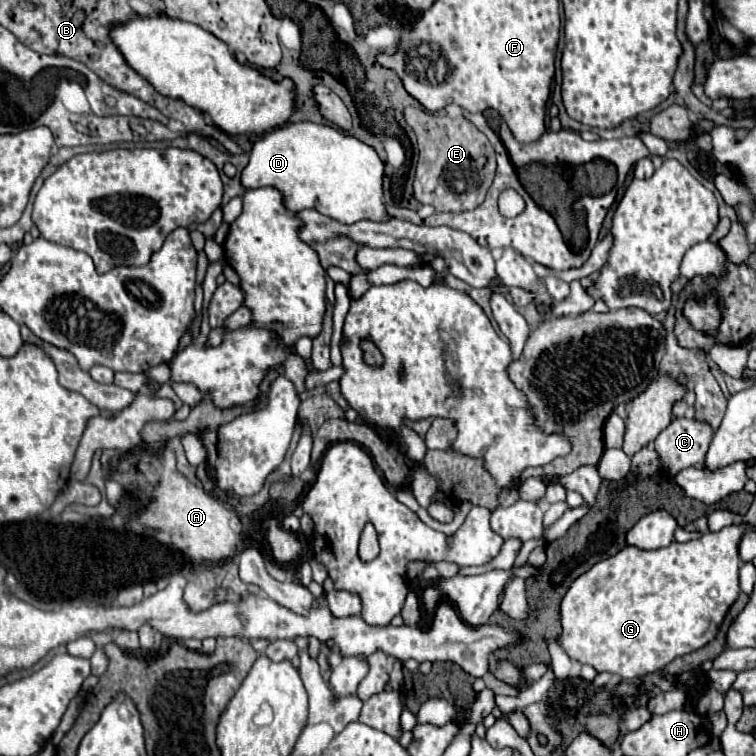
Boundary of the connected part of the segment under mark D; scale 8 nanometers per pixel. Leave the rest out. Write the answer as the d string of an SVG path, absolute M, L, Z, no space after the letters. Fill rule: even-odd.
M298 121L298 123L286 123L278 129L272 129L254 141L248 163L240 173L240 183L244 189L256 189L268 185L280 189L286 199L286 207L290 211L316 209L320 213L326 213L328 217L334 217L336 221L354 223L362 219L372 219L372 221L388 219L382 201L382 175L384 175L384 163L380 161L376 151L366 143L358 141L352 135L340 133L330 125Z

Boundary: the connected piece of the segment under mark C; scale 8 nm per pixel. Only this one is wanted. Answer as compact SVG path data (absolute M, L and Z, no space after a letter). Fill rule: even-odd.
M674 419L654 441L654 449L664 461L670 475L692 465L704 465L706 451L712 441L712 427L698 419Z

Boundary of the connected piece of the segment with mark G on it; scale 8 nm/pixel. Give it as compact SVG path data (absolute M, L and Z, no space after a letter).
M730 525L730 529L722 529L720 533L706 533L702 535L700 539L696 541L688 541L688 543L670 543L668 547L660 547L660 549L652 549L652 551L646 551L646 549L638 549L634 545L626 545L624 549L620 549L616 555L596 563L590 571L586 571L584 575L580 575L568 589L566 597L562 599L562 605L560 605L561 626L562 632L560 635L560 643L562 643L562 649L570 655L570 659L578 661L578 663L588 663L592 665L598 673L606 671L610 675L618 675L622 681L632 681L632 679L640 679L640 677L646 677L650 673L656 673L660 669L664 669L670 661L674 661L676 657L680 655L686 655L686 653L692 653L700 647L704 647L706 643L710 643L716 633L718 633L718 627L724 623L726 619L726 613L728 609L734 605L734 601L738 599L740 595L740 587L738 587L738 567L740 567L740 557L738 557L738 541L740 537L746 533L746 527L744 525Z

